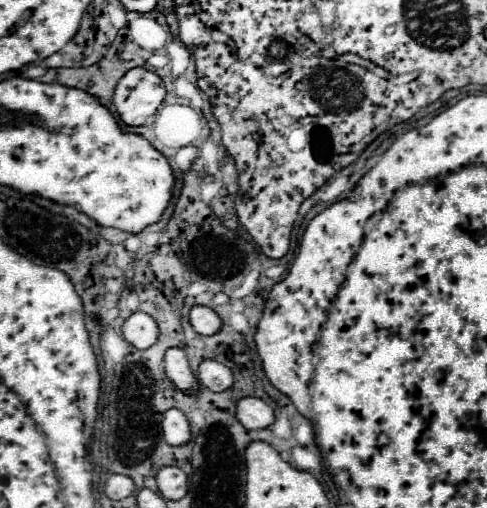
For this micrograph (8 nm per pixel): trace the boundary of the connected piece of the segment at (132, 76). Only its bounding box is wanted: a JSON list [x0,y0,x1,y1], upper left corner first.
[113,68,165,126]

